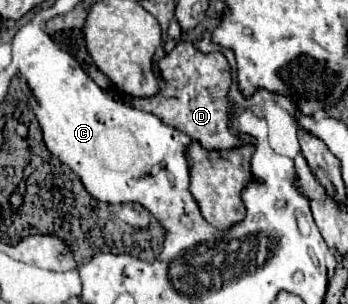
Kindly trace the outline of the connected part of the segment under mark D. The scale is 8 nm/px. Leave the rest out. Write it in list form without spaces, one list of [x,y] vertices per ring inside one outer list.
[[[177,43],[171,53],[159,61],[165,89],[151,99],[131,99],[137,109],[149,111],[163,123],[187,133],[205,149],[233,149],[241,145],[241,137],[229,129],[229,119],[235,115],[227,93],[231,87],[231,67],[223,53],[201,53],[195,43]]]

